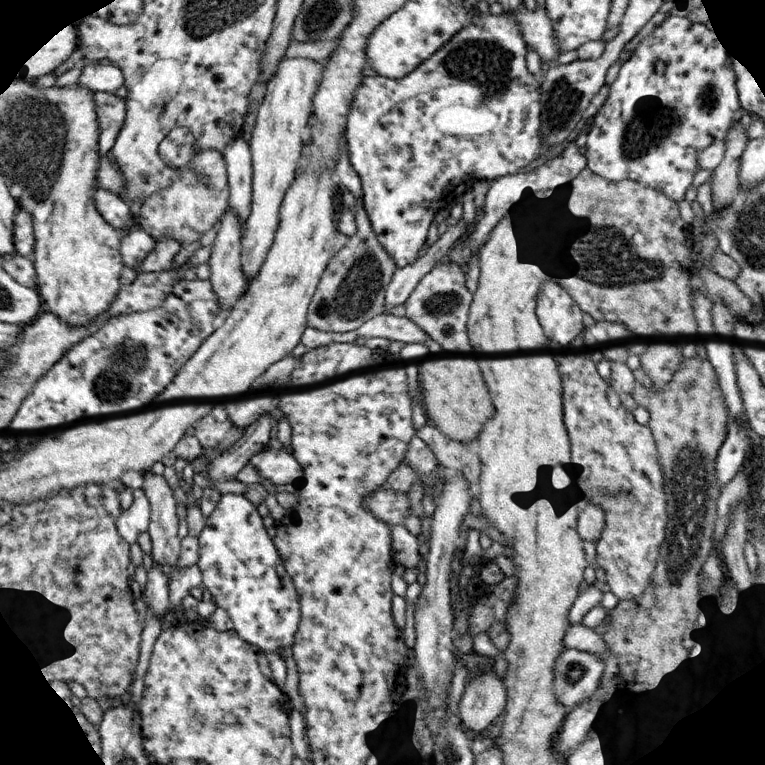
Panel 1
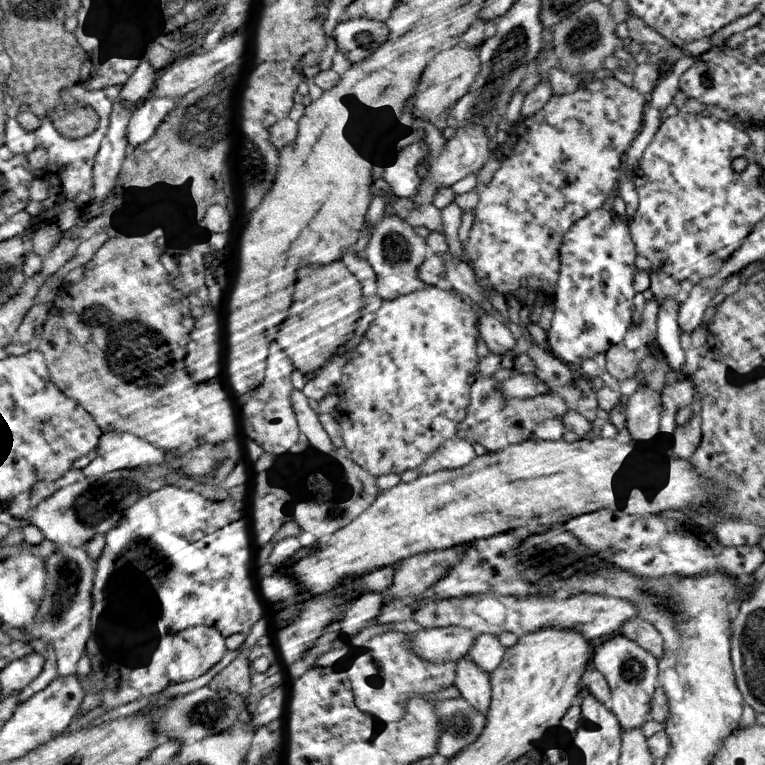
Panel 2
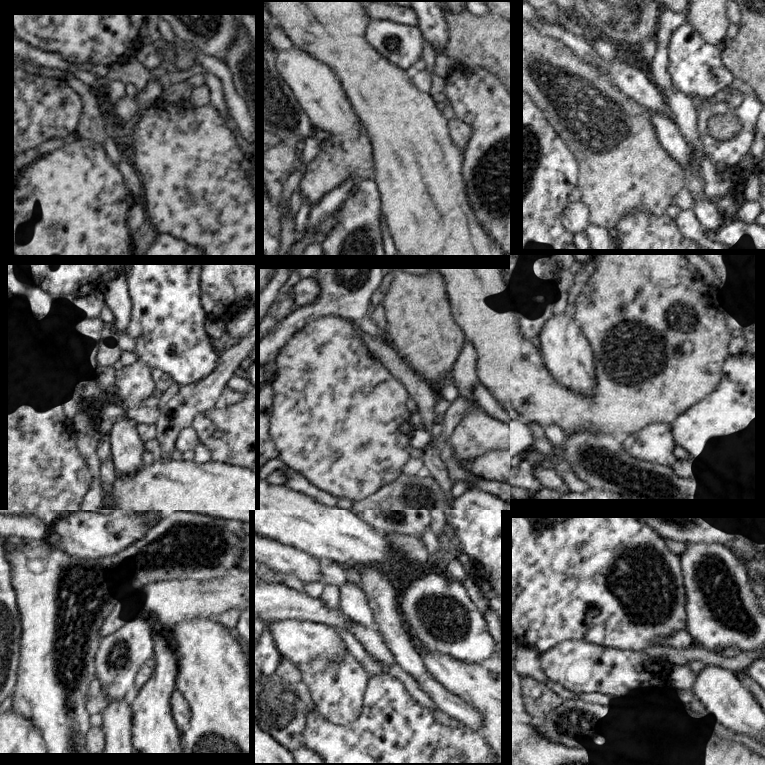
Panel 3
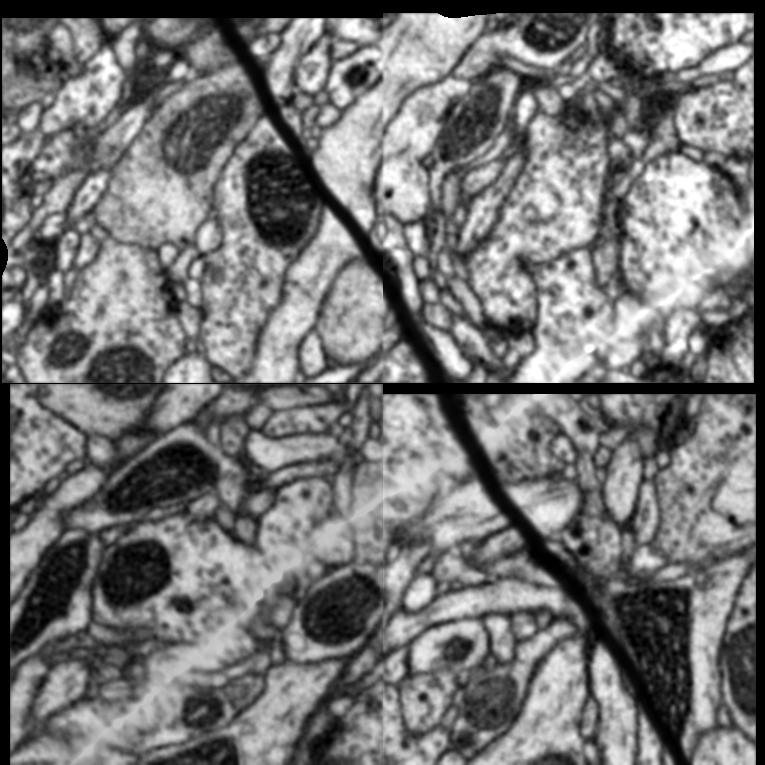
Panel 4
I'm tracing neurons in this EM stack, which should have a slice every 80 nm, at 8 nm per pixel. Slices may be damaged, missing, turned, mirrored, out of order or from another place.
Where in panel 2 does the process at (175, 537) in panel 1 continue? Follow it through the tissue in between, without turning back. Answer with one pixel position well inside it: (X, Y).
(643, 423)

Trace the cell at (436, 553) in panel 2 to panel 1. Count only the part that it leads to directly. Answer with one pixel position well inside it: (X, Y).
(229, 278)

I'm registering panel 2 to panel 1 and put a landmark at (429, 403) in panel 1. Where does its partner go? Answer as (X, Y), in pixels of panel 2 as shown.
(350, 316)

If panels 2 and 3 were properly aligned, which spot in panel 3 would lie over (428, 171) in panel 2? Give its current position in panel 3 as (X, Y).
(326, 172)

